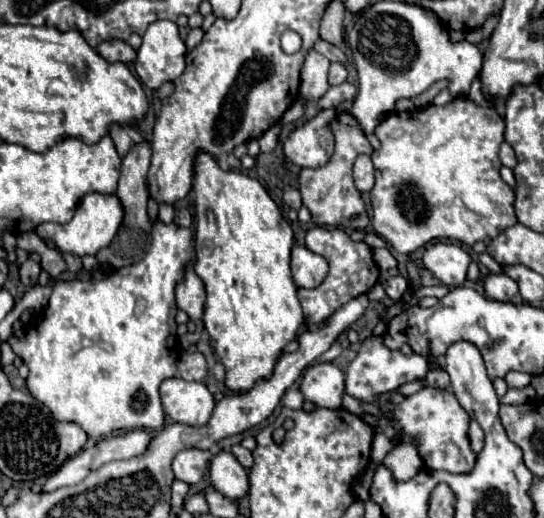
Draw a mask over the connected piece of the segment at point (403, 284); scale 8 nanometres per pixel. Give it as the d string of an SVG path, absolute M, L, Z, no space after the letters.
M395 275L395 277L389 277L383 287L385 287L387 297L391 297L393 301L397 301L397 299L401 299L407 293L409 283L407 283L407 279L403 275Z

